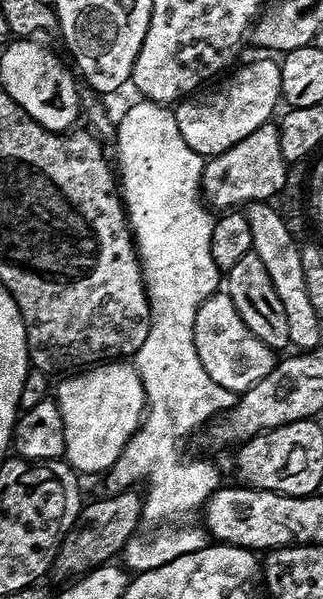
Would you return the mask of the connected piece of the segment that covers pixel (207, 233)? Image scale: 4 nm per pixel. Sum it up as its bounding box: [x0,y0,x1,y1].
[104,100,238,575]

